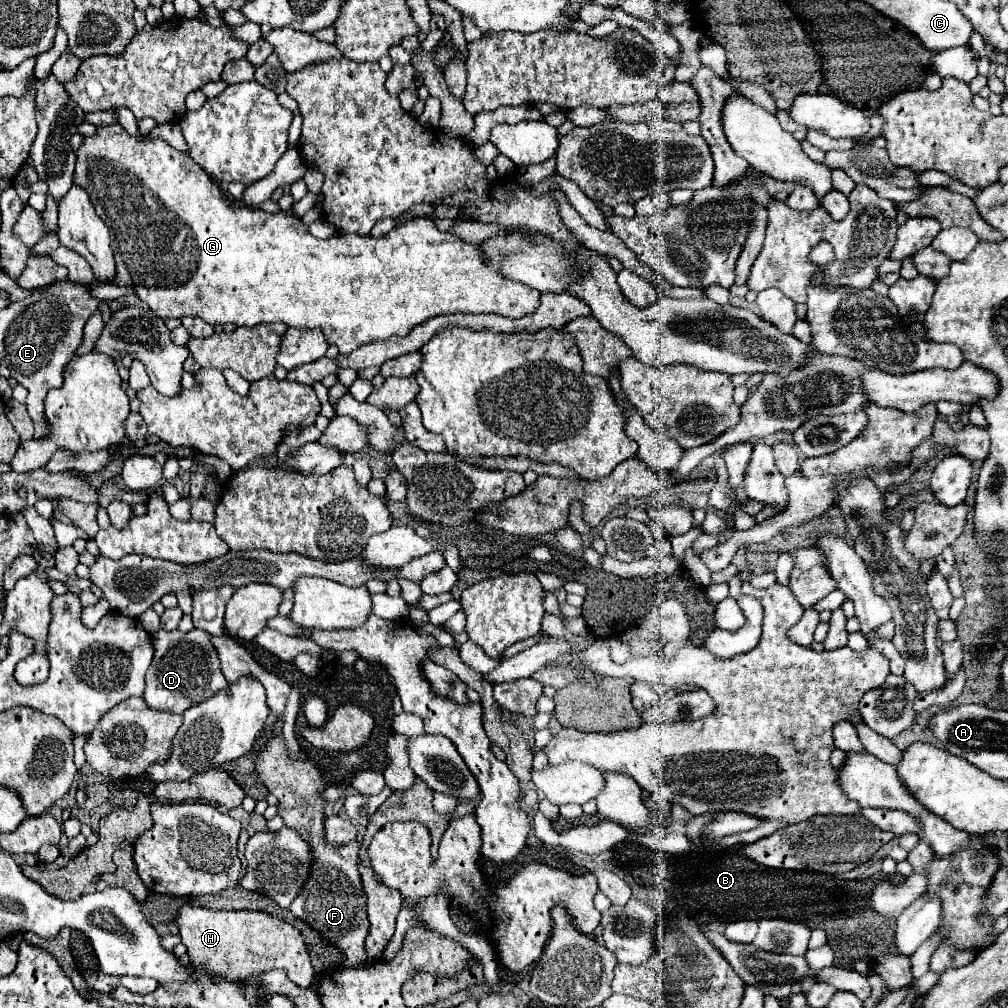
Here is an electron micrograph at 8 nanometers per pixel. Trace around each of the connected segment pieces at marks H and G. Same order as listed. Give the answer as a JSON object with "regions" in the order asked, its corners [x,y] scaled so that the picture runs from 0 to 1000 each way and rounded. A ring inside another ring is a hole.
{"regions":[[[[181,899],[175,917],[179,923],[181,937],[187,942],[187,950],[190,960],[198,960],[212,970],[224,972],[244,972],[250,966],[260,966],[270,960],[280,960],[286,968],[298,978],[306,980],[312,960],[308,956],[308,948],[304,944],[302,933],[298,925],[264,905],[250,903],[206,903],[194,899]]],[[[119,123],[113,125],[101,125],[95,135],[83,137],[83,143],[75,151],[75,169],[73,169],[73,181],[79,183],[81,187],[87,188],[89,198],[95,206],[95,212],[101,216],[101,220],[109,226],[111,234],[111,248],[113,248],[113,258],[115,258],[115,272],[111,282],[115,284],[127,284],[133,288],[133,292],[149,304],[149,308],[159,313],[161,317],[165,315],[181,315],[181,313],[198,313],[204,319],[216,323],[216,321],[234,321],[234,323],[256,323],[256,321],[266,321],[266,319],[282,319],[284,323],[296,323],[296,325],[317,325],[325,337],[325,341],[333,341],[337,351],[345,351],[353,347],[359,341],[373,339],[373,337],[383,337],[387,333],[403,333],[411,323],[419,321],[421,317],[427,317],[431,313],[438,312],[452,312],[452,310],[462,310],[462,312],[480,312],[480,310],[492,310],[504,315],[516,315],[524,310],[530,310],[536,304],[536,290],[530,286],[524,286],[512,278],[506,278],[502,274],[496,274],[492,266],[484,262],[478,250],[478,240],[476,242],[466,242],[460,240],[456,234],[448,230],[438,230],[427,216],[409,216],[403,218],[401,222],[389,226],[381,234],[373,236],[369,232],[355,234],[355,232],[333,232],[325,238],[315,238],[312,236],[304,222],[294,216],[290,210],[262,210],[262,208],[250,208],[244,204],[236,204],[232,198],[226,196],[226,192],[183,151],[171,147],[163,139],[147,139],[139,141],[137,137],[129,135]]]]}

